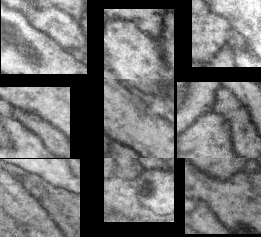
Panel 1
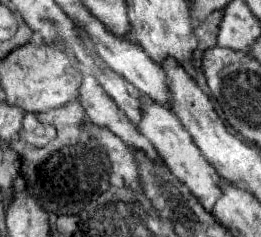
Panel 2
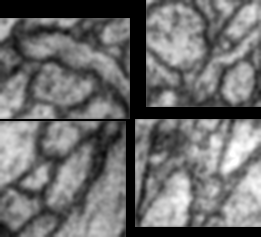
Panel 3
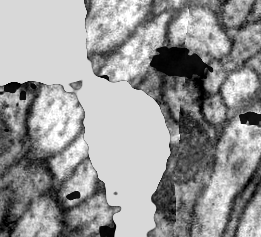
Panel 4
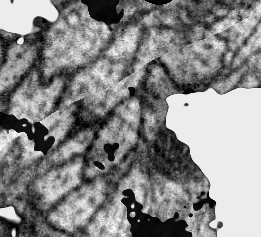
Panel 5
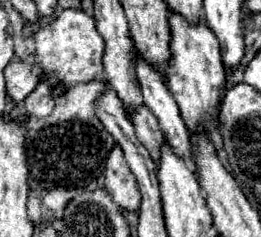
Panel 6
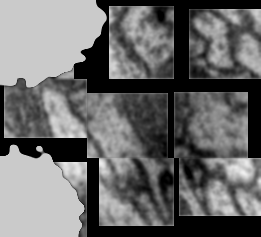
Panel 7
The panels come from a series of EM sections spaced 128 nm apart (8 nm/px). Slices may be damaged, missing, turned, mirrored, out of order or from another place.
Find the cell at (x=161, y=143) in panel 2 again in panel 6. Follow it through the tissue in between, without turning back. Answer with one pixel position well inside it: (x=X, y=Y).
(x=186, y=218)

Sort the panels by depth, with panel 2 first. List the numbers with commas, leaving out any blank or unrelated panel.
2, 6, 4, 5, 3, 1, 7

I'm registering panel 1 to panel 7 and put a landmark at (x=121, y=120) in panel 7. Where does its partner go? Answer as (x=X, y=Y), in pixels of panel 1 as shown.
(x=158, y=122)

